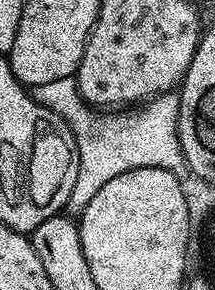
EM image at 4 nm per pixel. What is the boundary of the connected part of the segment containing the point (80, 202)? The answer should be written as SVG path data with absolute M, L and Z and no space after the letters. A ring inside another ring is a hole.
M74 77L55 79L53 83L40 83L33 86L32 92L36 103L48 107L48 111L56 111L64 123L72 131L78 148L78 170L76 171L76 184L72 187L70 196L69 212L81 215L88 207L92 195L108 183L108 179L116 179L116 175L124 175L133 169L163 169L169 173L179 175L187 172L184 151L180 147L178 138L178 93L171 91L162 93L148 102L139 104L137 107L127 108L125 111L99 111L89 105L78 91L78 83Z

